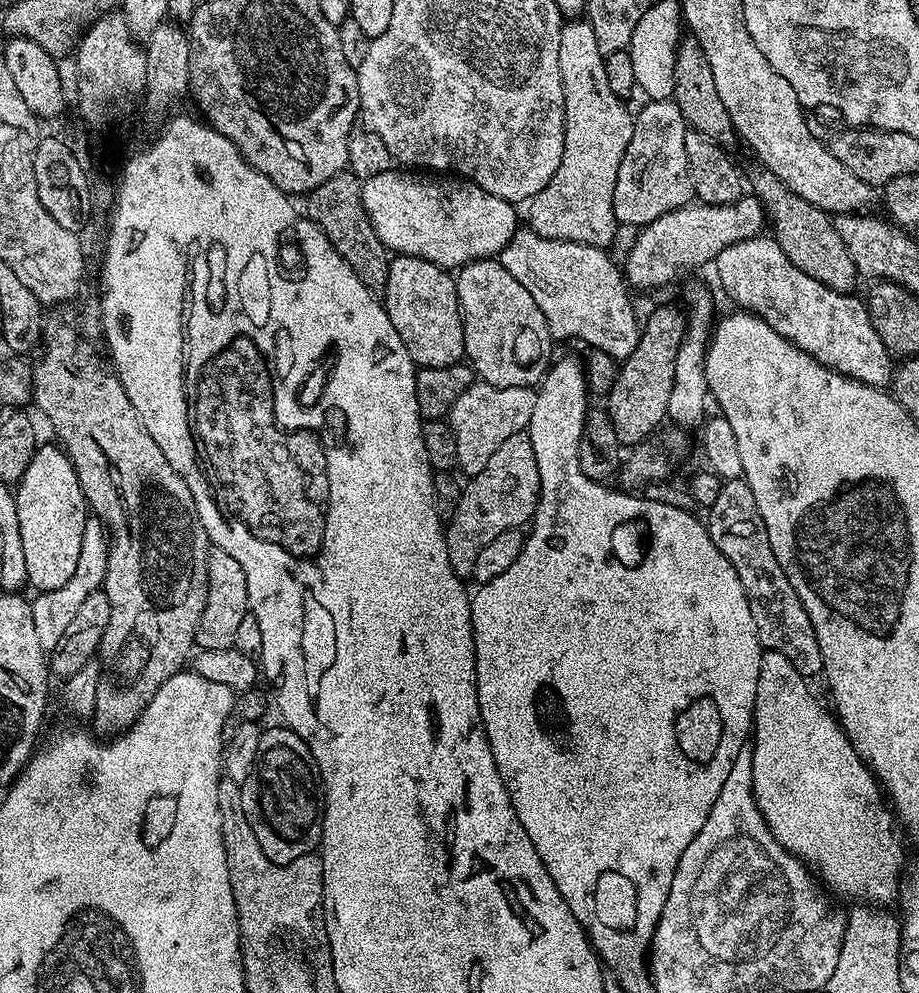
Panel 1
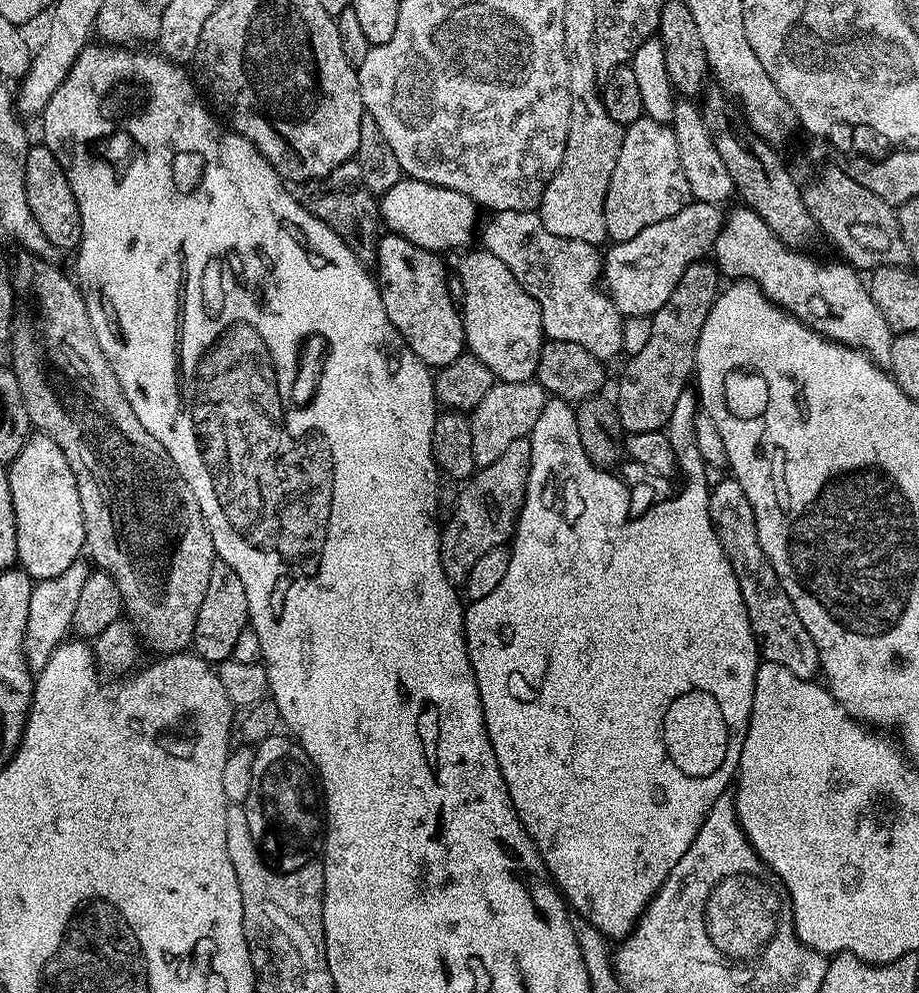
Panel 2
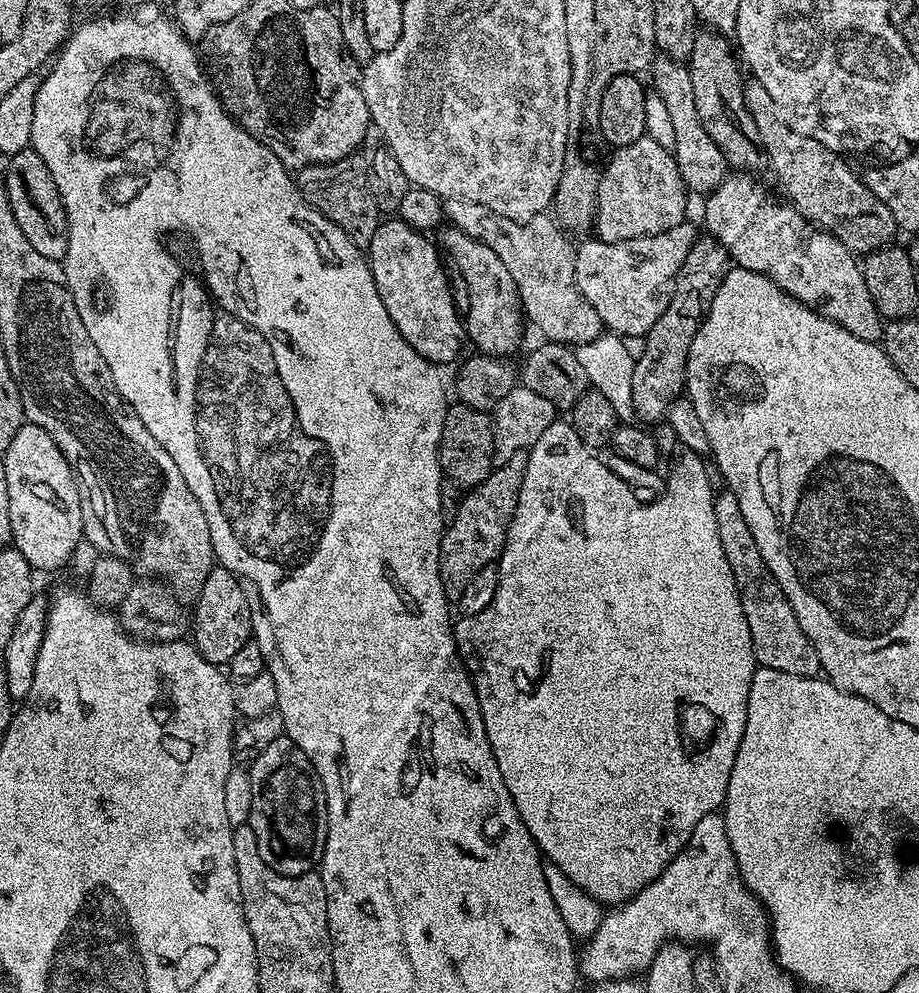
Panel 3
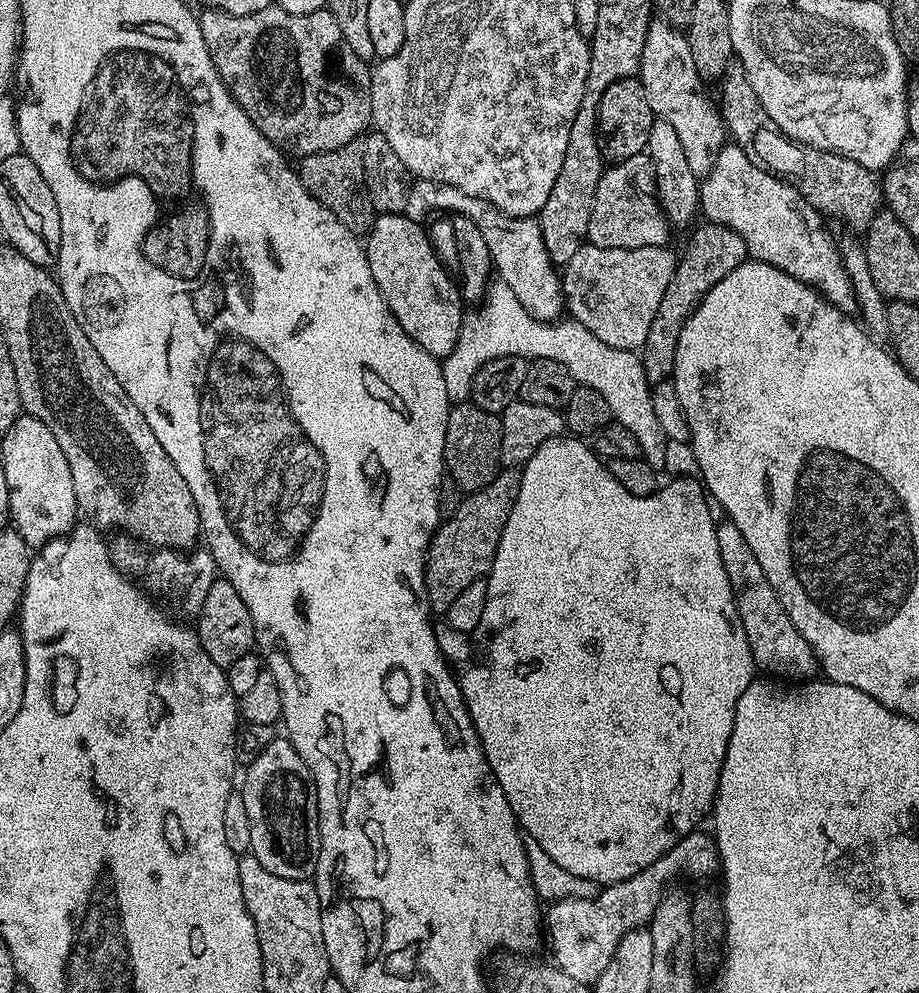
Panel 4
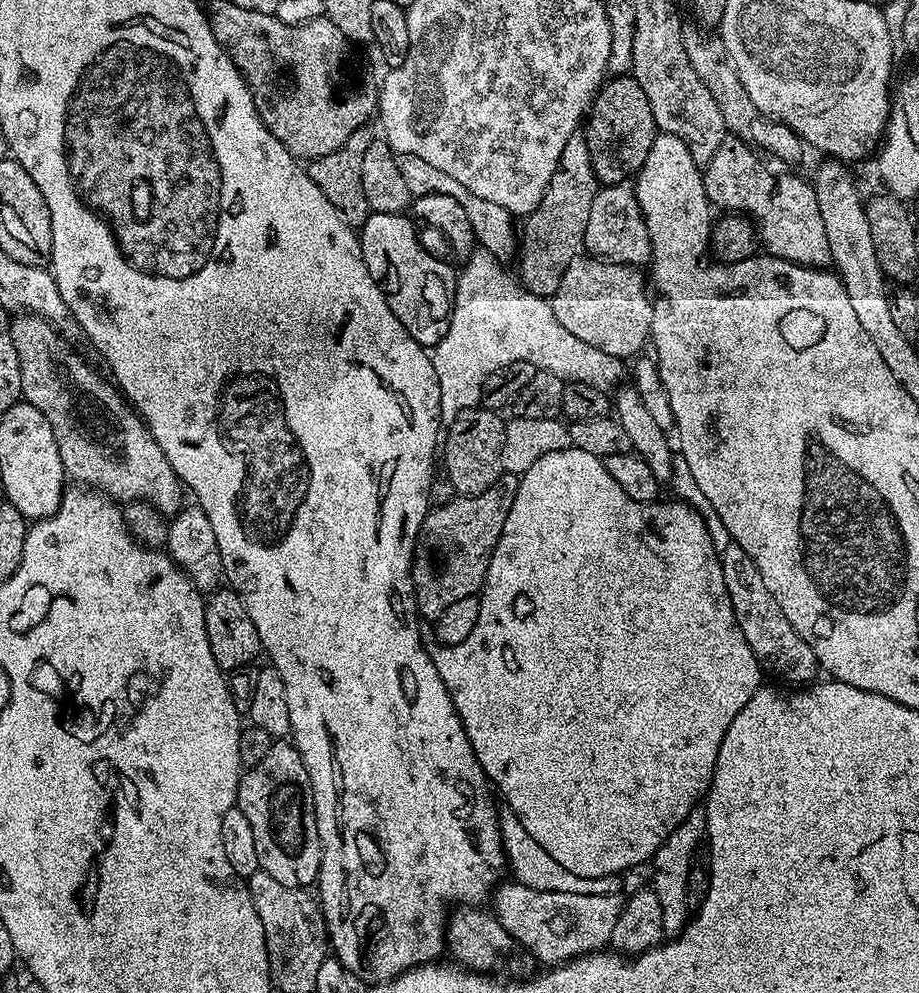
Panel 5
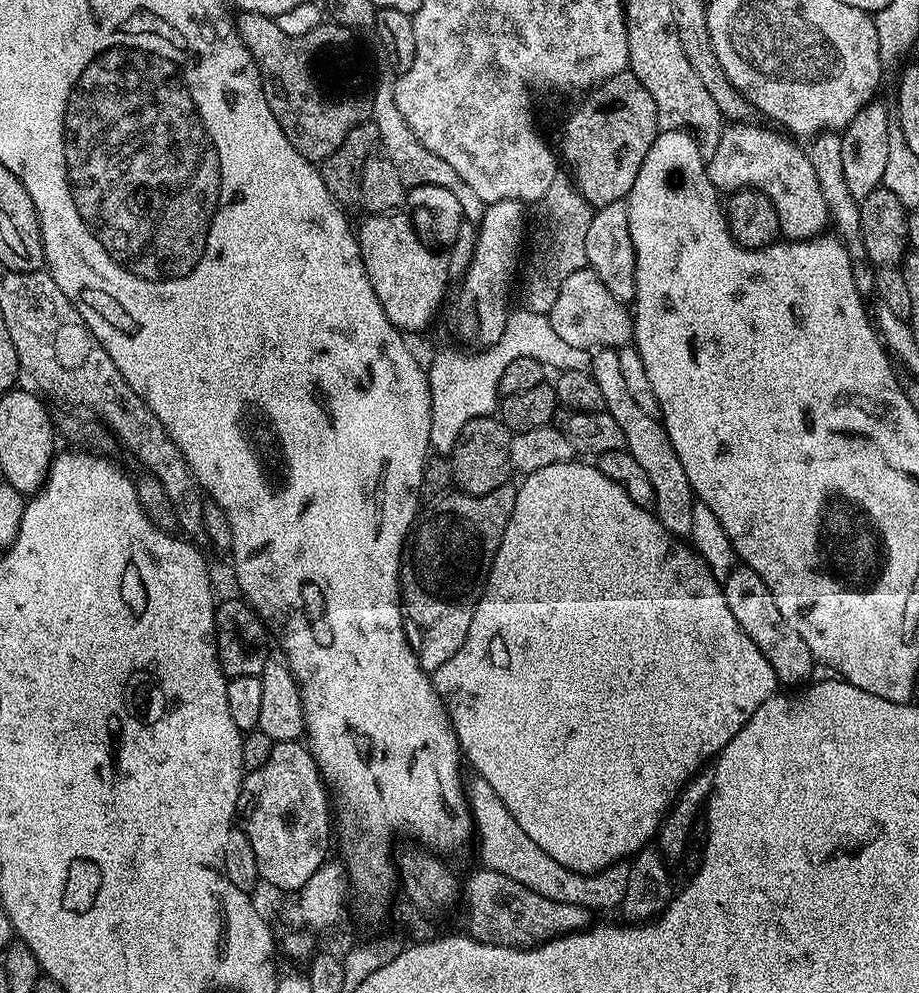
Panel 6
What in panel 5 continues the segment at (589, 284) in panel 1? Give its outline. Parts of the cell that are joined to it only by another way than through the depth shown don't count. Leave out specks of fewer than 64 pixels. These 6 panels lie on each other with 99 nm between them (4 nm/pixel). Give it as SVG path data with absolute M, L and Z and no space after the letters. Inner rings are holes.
M399 154L396 161L398 162L398 171L402 174L402 179L406 182L406 190L415 198L425 196L426 194L447 194L449 198L455 198L466 210L467 216L470 217L470 226L474 226L476 243L479 247L490 250L498 262L504 262L517 255L518 252L518 228L514 223L514 217L511 212L507 212L502 206L494 202L486 202L486 198L478 198L478 194L470 194L462 182L450 178L450 174L445 174L443 170L437 170L435 166L430 166L430 162L418 158L414 154Z

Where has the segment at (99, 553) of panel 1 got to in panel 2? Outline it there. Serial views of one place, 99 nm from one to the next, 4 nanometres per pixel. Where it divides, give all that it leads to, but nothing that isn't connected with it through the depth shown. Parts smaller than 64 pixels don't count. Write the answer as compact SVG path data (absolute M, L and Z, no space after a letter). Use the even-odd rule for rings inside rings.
M77 562L70 570L62 570L58 578L46 578L35 581L30 594L30 615L26 617L26 634L24 635L24 657L28 668L34 674L39 674L50 662L50 654L56 647L65 643L66 637L72 632L72 619L90 568L87 563Z

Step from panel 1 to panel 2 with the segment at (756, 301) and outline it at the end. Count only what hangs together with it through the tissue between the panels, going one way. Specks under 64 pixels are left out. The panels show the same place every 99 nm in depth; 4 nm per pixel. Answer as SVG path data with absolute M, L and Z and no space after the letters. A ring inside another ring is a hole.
M747 206L739 207L725 215L724 225L712 243L711 255L717 269L732 280L754 282L771 304L777 304L818 335L845 348L856 348L875 364L888 365L894 333L874 306L861 273L845 262L823 264L807 256L807 251L789 248L758 213Z

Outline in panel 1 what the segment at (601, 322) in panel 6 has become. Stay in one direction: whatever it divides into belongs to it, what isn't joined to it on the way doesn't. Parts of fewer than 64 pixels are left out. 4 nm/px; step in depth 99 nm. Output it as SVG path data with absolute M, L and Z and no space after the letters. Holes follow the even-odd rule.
M745 194L729 204L689 202L682 208L662 214L662 218L654 218L654 222L639 229L631 250L626 254L625 260L628 261L622 264L622 271L633 289L664 288L687 268L711 265L726 246L746 242L761 235L765 228L764 208L757 196Z

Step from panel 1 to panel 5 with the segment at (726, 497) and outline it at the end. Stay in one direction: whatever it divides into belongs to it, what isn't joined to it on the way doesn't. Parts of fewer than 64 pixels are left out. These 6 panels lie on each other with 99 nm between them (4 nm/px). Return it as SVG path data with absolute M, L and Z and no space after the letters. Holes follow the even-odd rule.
M731 543L720 553L720 565L722 566L722 578L726 578L726 594L730 594L730 606L734 606L734 618L746 638L750 642L750 650L754 650L754 658L760 664L765 673L777 676L777 681L788 686L804 686L817 679L818 665L814 650L790 626L790 618L782 614L782 606L774 602L774 594L763 580L758 566L742 550L742 546Z

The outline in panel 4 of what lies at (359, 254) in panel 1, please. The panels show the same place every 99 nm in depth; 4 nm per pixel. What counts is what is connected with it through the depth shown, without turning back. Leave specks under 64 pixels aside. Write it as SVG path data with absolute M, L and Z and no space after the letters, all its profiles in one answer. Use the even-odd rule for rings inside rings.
M361 138L346 142L346 146L338 146L338 150L326 150L318 154L301 156L298 160L298 171L302 186L306 186L306 190L310 190L310 194L314 198L318 198L318 202L322 202L322 206L326 206L326 210L330 210L334 214L334 218L338 218L338 222L342 222L342 226L346 226L346 230L357 234L367 234L372 228L374 219L372 204L368 200L368 193L364 191L365 150L366 142Z

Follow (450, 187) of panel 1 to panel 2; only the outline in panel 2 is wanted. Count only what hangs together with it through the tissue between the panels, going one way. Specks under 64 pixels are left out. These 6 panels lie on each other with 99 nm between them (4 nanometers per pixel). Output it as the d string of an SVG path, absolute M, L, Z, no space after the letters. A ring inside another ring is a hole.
M402 178L394 186L390 186L390 190L386 190L379 197L380 219L383 227L389 233L404 236L410 242L414 242L414 246L422 246L426 250L437 254L445 254L451 248L455 250L464 250L473 243L472 235L477 235L478 224L476 228L476 212L478 213L478 205L466 194L458 194L458 190L450 190L443 188L437 184L430 182L422 182L411 178Z

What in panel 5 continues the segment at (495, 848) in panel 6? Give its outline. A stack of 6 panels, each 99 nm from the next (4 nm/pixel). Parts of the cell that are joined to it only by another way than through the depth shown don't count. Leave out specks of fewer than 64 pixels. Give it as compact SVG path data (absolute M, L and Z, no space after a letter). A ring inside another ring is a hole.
M506 806L499 809L500 813L500 833L502 834L502 842L504 843L504 859L507 867L512 868L515 883L522 886L530 886L530 890L535 892L561 892L562 894L598 894L599 896L607 896L609 894L619 893L621 890L620 876L603 876L602 878L582 878L578 874L570 874L570 870L566 870L566 866L554 862L554 858L550 858L550 854L546 854L546 850L542 850L542 846L538 846L538 842L534 842L534 838L530 838L526 826L522 826L522 822L518 822L518 818Z

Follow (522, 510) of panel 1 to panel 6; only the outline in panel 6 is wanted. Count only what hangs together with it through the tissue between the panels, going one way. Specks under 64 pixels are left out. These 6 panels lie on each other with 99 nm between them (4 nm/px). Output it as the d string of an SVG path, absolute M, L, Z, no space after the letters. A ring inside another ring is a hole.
M509 482L481 496L470 496L459 490L433 499L432 504L419 513L414 530L409 532L404 541L404 550L400 554L400 603L404 615L419 626L433 624L446 610L463 604L475 605L484 586L496 557L498 546L502 542L502 534L506 534L506 526L510 522L510 514L514 514L517 485Z

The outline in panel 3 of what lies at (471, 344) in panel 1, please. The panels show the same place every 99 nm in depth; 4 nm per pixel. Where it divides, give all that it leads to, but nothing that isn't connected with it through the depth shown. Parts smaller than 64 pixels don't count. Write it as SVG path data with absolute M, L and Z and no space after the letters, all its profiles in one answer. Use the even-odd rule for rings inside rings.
M444 226L439 229L438 235L440 235L440 240L438 239L438 244L441 249L446 253L448 251L447 259L450 261L452 259L452 264L456 267L456 272L458 275L464 279L464 288L468 291L468 312L466 308L466 336L469 341L472 340L476 343L475 351L477 353L486 355L486 356L498 356L501 358L508 358L511 357L513 354L512 351L515 350L516 347L520 344L520 339L524 336L524 328L526 329L526 320L525 317L522 315L522 309L520 306L520 295L518 294L518 290L514 286L514 278L510 278L510 270L506 270L506 265L498 259L498 254L494 254L494 250L490 250L490 246L486 246L486 242L482 242L478 238L470 238L470 234L466 234L462 230L458 230L457 228L451 226Z

